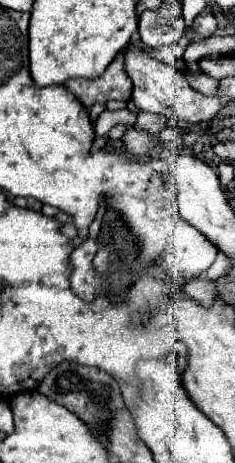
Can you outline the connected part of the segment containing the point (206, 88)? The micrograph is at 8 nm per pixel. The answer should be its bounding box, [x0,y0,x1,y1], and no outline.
[184,69,218,95]

